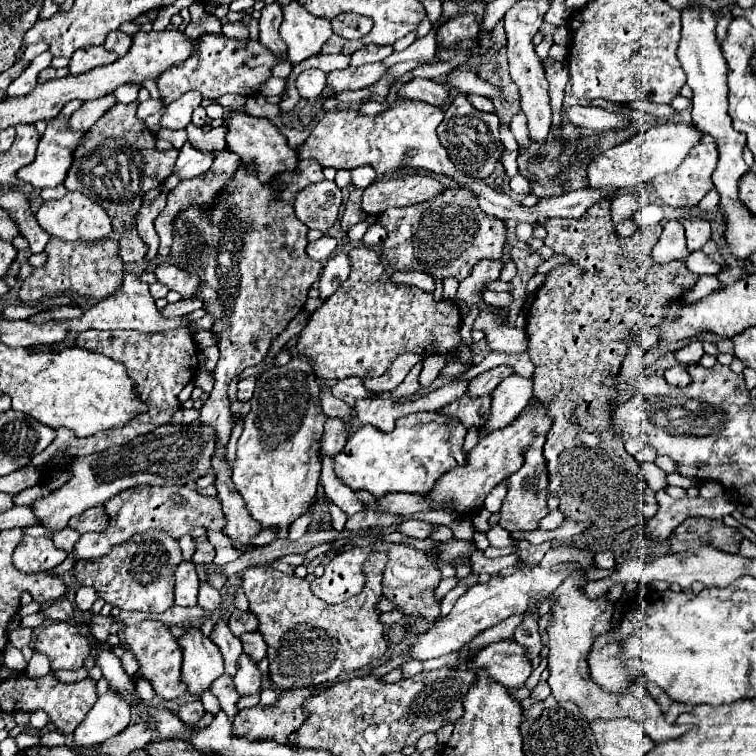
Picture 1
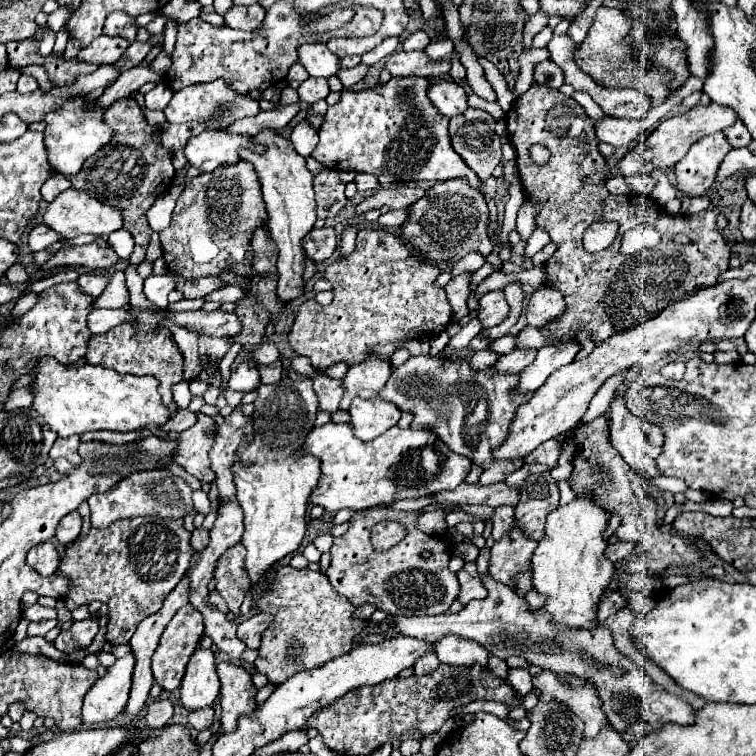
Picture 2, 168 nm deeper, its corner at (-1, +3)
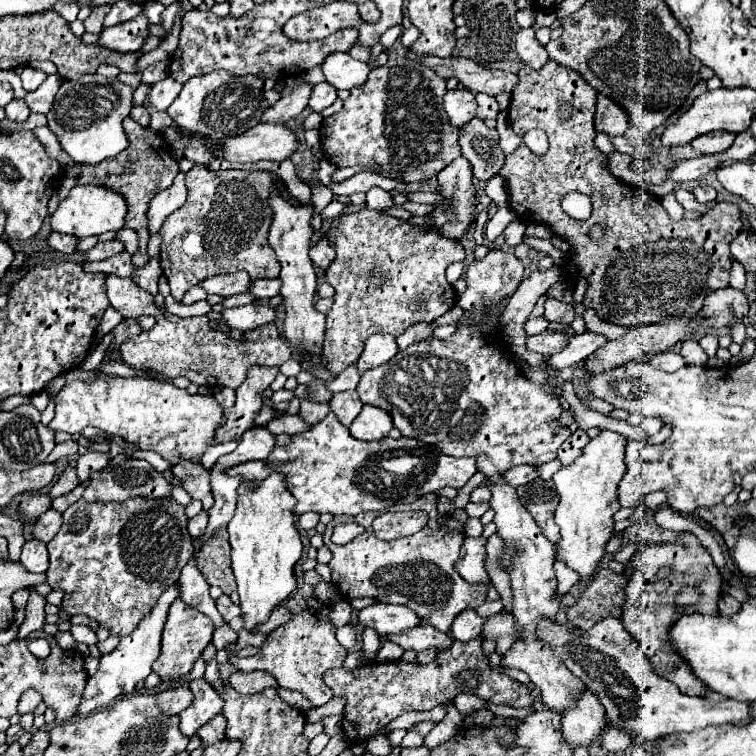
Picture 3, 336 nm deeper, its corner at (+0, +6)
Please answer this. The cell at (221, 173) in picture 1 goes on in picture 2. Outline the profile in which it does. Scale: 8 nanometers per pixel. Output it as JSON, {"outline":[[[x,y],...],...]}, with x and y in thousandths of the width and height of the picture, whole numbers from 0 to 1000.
{"outline":[[[315,212],[315,217],[294,217],[294,222],[278,230],[249,238],[228,280],[225,299],[212,307],[222,357],[246,370],[288,365],[291,357],[304,357],[312,365],[331,365],[331,315],[347,291],[354,291],[354,286],[344,257],[344,241],[331,214]]]}

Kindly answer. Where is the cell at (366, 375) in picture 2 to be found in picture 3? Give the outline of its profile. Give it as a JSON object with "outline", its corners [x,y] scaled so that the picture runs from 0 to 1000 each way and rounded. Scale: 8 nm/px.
{"outline":[[[499,440],[499,443],[488,446],[483,451],[483,462],[480,462],[480,467],[472,478],[475,493],[483,493],[485,488],[493,488],[493,485],[501,485],[501,483],[512,480],[525,464],[528,464],[528,459],[525,459],[520,443]]]}

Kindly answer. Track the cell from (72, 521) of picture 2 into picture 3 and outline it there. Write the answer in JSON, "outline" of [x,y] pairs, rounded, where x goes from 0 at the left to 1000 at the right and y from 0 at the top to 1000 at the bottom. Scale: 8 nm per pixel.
{"outline":[[[65,673],[62,679],[57,679],[57,681],[49,687],[49,692],[44,694],[41,708],[44,708],[44,713],[54,713],[57,718],[65,718],[65,716],[75,708],[81,692],[83,692],[81,679],[75,679],[73,673]]]}

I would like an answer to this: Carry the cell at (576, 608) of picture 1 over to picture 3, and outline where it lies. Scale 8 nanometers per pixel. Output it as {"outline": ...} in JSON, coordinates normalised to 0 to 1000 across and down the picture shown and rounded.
{"outline":[[[798,567],[790,578],[784,578],[769,604],[763,604],[755,615],[742,618],[734,628],[734,644],[737,652],[742,655],[739,671],[734,676],[734,692],[742,700],[742,716],[737,718],[737,731],[742,739],[747,739],[747,745],[761,753],[769,761],[769,769],[776,769],[798,731],[800,731],[800,721],[811,708],[811,681],[821,673],[819,663],[816,663],[816,644],[819,636],[824,634],[829,615],[827,615],[827,591],[829,591],[832,581]]]}

